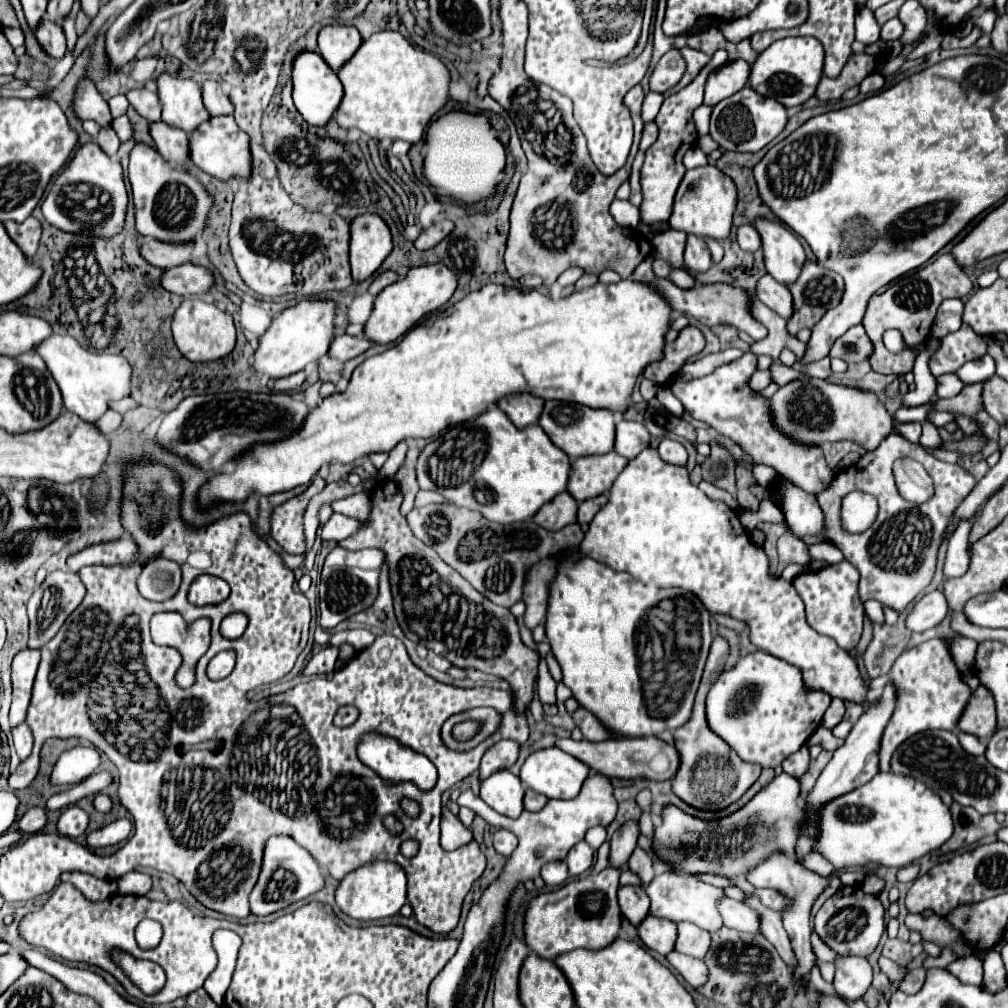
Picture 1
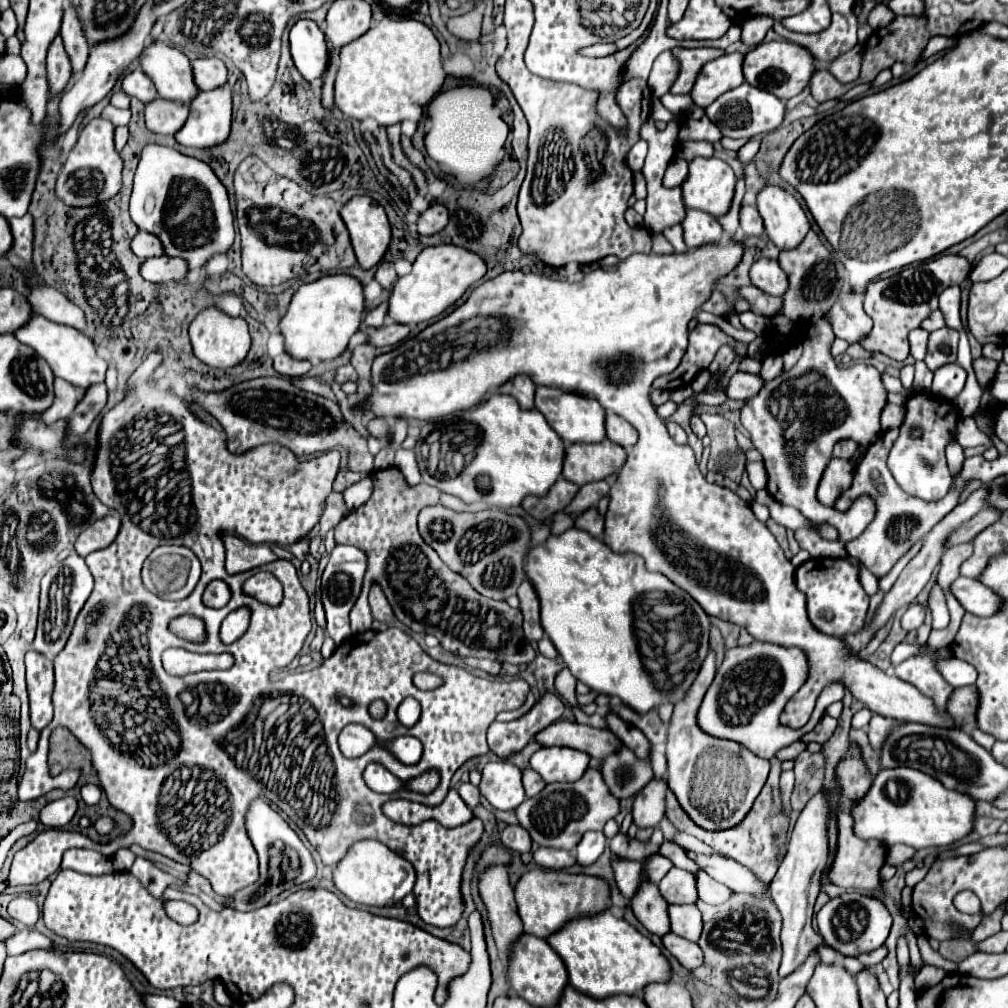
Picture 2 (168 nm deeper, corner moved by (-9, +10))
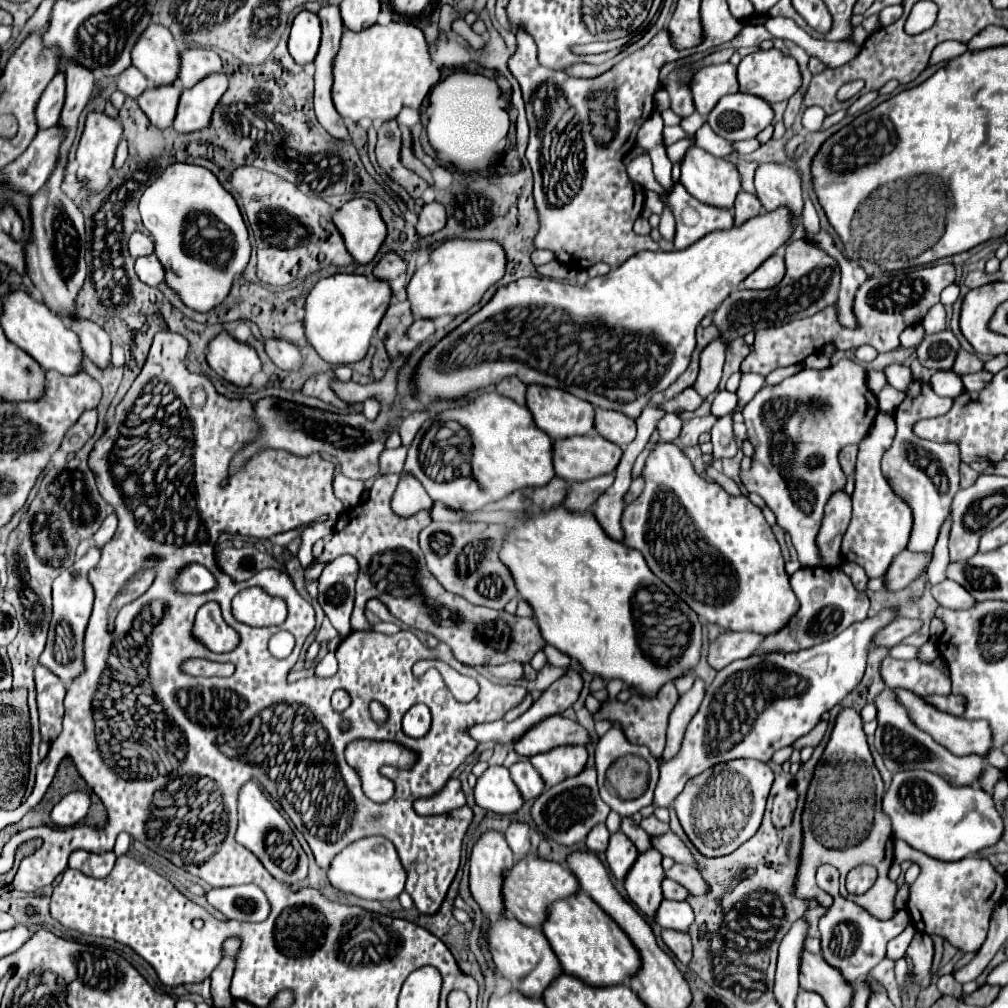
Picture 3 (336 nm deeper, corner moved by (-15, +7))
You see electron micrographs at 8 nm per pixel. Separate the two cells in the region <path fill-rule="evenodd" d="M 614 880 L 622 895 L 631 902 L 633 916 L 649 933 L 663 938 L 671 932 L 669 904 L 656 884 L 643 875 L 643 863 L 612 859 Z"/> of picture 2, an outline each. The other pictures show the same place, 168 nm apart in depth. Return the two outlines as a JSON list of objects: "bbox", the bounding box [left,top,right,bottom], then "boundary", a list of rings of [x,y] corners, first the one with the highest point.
[{"bbox":[611,859,643,902],"boundary":[[[612,859],[611,867],[614,873],[614,880],[622,895],[630,902],[638,892],[642,883],[643,863],[625,859]]]},{"bbox":[631,877,671,938],"boundary":[[[642,877],[638,892],[631,899],[633,916],[649,933],[663,938],[671,932],[669,904],[660,895],[656,884]]]}]

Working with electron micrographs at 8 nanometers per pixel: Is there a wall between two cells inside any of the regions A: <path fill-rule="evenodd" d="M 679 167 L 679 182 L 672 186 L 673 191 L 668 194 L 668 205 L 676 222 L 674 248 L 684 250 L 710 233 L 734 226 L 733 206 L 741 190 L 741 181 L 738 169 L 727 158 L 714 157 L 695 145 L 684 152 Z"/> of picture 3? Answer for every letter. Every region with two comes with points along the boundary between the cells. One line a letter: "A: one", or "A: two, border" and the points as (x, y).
A: two, border (680, 182), (697, 200), (732, 210)

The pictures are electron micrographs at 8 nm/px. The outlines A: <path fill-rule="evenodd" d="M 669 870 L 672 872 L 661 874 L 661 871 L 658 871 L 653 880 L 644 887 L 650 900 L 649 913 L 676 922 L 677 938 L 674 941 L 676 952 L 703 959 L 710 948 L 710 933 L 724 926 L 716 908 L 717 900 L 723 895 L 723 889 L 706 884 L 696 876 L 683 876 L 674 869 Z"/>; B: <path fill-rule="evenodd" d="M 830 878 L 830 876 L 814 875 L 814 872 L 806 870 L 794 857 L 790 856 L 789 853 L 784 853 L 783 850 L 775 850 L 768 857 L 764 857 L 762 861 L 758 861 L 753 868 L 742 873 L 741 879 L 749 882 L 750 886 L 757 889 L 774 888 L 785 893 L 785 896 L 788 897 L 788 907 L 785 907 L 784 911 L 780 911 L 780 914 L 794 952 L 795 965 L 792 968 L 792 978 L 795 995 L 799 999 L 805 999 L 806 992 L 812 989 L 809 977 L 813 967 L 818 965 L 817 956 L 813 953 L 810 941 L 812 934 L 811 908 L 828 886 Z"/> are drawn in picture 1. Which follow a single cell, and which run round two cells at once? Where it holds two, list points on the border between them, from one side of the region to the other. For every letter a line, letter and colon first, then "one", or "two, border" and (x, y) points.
A: two, border (676, 923), (687, 920), (710, 932)
B: one

